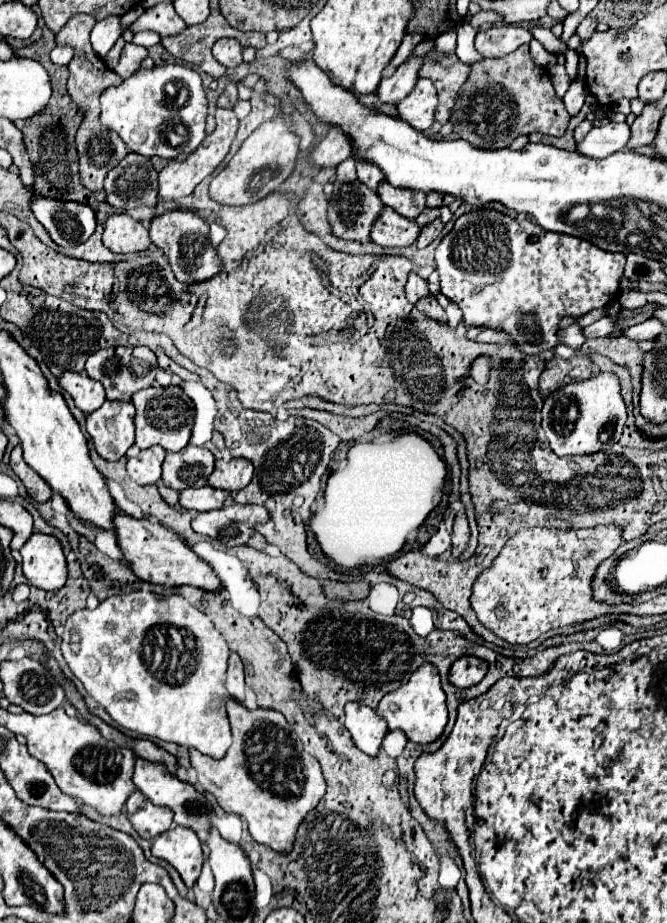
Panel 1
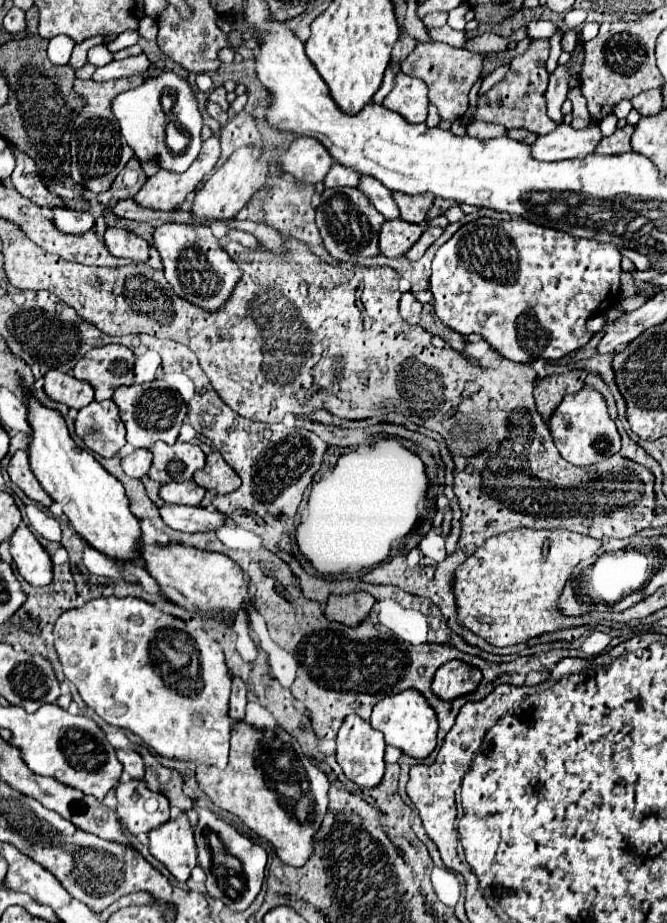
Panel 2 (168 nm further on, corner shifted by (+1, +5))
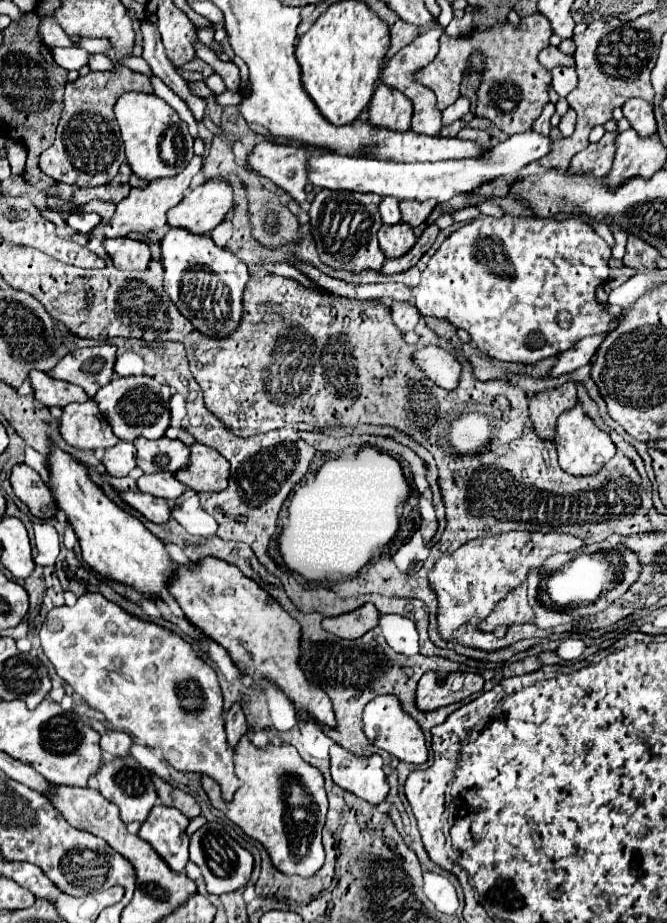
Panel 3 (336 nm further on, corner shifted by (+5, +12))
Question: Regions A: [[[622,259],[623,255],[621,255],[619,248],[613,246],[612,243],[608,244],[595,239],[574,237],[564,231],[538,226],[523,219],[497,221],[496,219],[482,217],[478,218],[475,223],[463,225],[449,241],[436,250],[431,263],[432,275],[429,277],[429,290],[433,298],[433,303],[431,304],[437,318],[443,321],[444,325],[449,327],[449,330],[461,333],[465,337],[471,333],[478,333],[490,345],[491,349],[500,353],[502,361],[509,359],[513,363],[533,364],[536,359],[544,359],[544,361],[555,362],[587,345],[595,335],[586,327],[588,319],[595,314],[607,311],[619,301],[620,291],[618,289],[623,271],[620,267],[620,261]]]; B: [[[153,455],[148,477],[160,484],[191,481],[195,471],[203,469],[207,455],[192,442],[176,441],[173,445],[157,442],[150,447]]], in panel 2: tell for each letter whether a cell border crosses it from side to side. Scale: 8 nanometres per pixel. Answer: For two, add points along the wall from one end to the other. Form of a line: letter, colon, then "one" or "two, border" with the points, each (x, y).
A: one
B: one

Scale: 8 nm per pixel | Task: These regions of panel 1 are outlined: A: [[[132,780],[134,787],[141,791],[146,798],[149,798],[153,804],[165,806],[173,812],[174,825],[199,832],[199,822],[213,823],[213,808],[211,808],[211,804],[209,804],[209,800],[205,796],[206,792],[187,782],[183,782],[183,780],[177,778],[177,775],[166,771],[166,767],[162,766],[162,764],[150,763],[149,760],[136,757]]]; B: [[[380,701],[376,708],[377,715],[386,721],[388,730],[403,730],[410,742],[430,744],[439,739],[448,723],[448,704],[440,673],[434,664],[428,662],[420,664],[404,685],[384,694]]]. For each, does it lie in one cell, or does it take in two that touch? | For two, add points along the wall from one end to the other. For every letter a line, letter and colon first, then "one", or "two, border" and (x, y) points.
A: one
B: one

